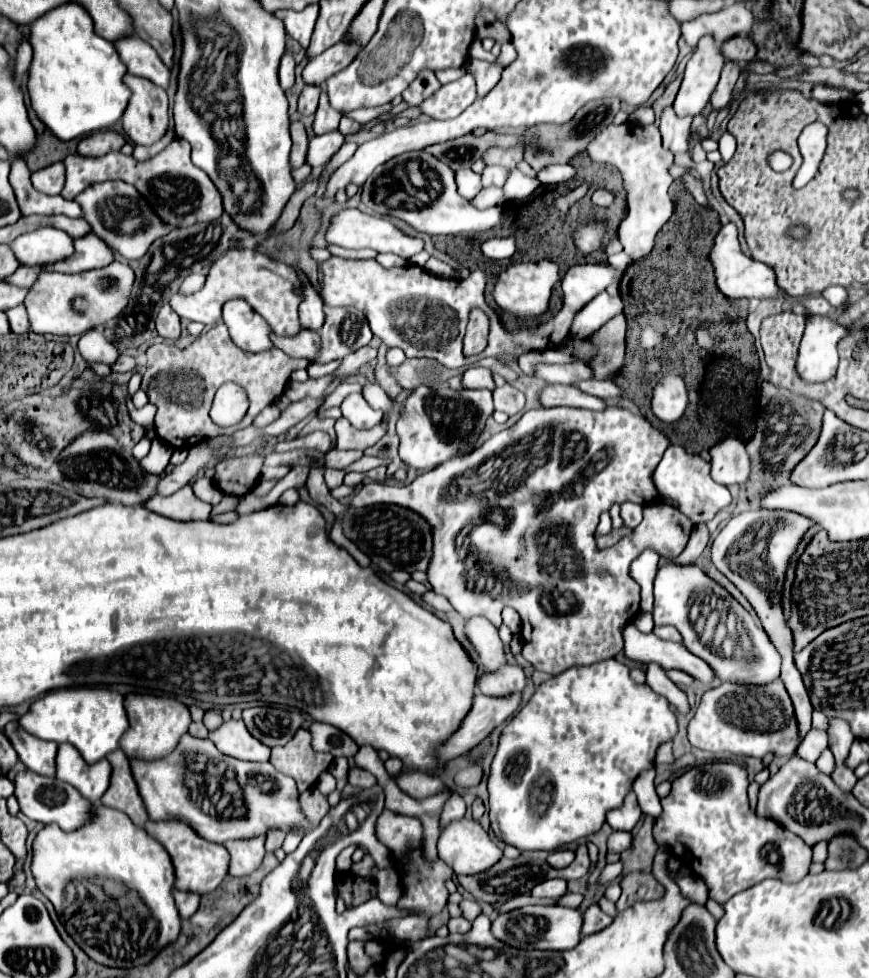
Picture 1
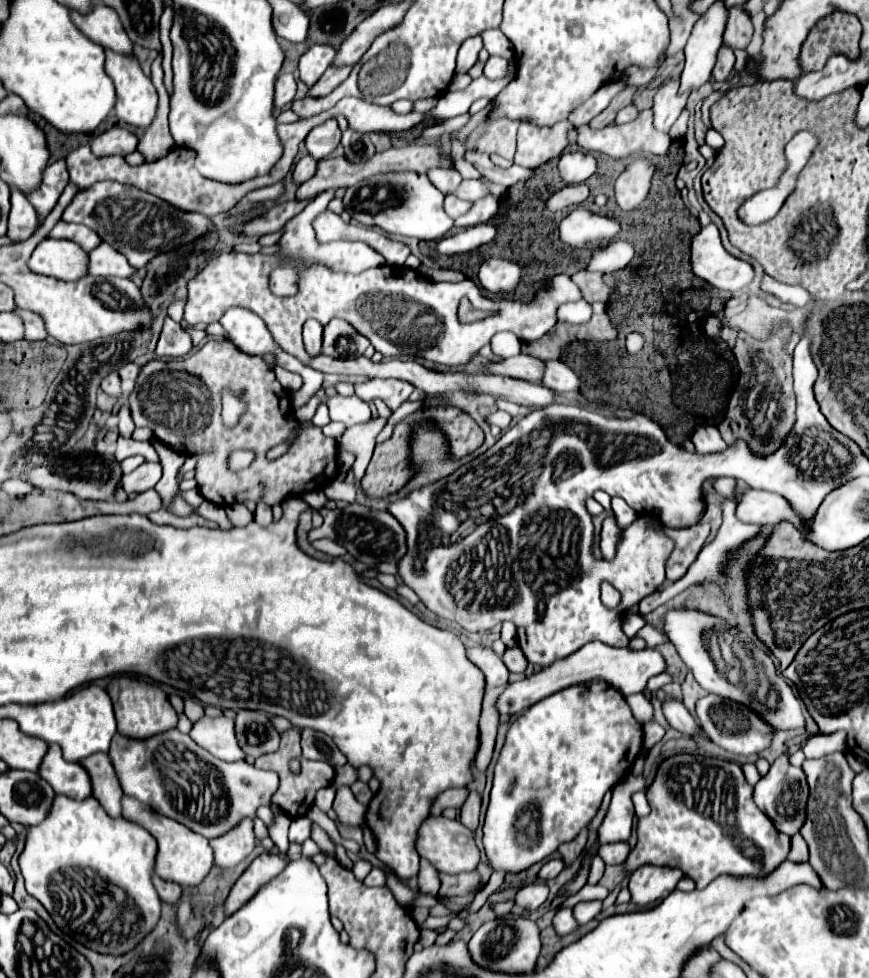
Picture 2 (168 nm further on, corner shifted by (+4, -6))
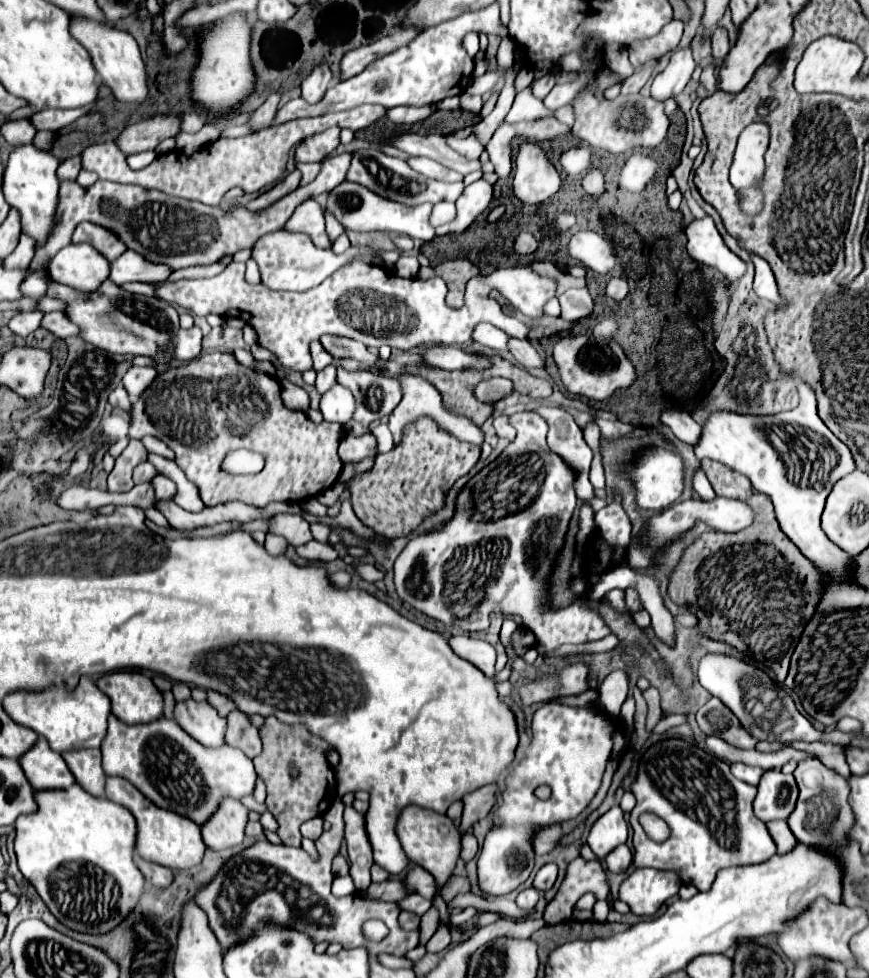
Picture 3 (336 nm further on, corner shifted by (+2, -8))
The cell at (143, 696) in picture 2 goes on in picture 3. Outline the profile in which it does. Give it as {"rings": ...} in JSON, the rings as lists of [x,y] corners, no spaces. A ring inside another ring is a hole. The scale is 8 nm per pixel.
{"rings":[[[115,671],[99,677],[97,687],[111,699],[111,713],[127,723],[151,723],[163,717],[163,695],[153,681],[135,671]]]}

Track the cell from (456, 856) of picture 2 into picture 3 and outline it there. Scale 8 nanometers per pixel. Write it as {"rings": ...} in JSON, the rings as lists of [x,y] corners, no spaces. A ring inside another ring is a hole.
{"rings":[[[405,807],[399,815],[397,835],[411,863],[427,869],[439,885],[453,875],[457,861],[461,859],[461,833],[447,815],[439,815],[421,807]]]}

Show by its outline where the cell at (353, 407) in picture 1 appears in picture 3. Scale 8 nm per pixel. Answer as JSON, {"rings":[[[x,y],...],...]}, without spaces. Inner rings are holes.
{"rings":[[[335,385],[321,399],[321,413],[323,413],[325,421],[345,425],[353,419],[353,409],[355,409],[353,393],[349,389],[345,389],[343,385]]]}

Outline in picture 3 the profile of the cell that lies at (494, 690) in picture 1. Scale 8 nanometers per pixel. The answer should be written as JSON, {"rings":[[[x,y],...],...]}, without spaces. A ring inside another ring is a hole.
{"rings":[[[455,635],[449,639],[451,649],[471,661],[475,667],[479,667],[487,677],[495,675],[495,647],[481,641],[481,639],[473,639],[473,637],[463,637],[463,635]]]}

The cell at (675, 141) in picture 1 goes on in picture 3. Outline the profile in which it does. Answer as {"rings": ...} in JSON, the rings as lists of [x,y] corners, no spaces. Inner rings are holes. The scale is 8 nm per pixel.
{"rings":[[[681,49],[675,51],[671,57],[671,63],[661,71],[653,85],[651,85],[651,97],[659,103],[667,101],[669,97],[677,97],[685,85],[691,81],[691,75],[695,71],[695,61],[691,55],[691,49]]]}

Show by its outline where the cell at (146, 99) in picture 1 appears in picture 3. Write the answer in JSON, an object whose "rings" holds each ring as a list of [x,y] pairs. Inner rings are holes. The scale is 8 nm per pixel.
{"rings":[[[71,19],[71,35],[79,39],[79,43],[89,51],[93,65],[97,69],[97,75],[103,85],[107,85],[113,93],[113,97],[121,103],[143,103],[147,101],[149,87],[147,87],[147,71],[145,63],[141,59],[141,51],[137,47],[137,41],[119,29],[103,27],[101,23],[89,23],[89,19]]]}

